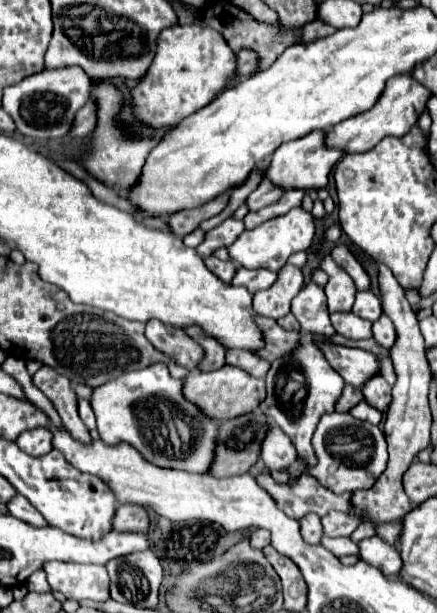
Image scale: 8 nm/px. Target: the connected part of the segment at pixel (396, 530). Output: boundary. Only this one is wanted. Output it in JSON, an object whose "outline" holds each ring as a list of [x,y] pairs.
{"outline":[[[402,522],[378,524],[378,526],[376,526],[376,536],[382,538],[384,542],[388,542],[388,544],[394,546],[394,548],[398,548],[398,534],[402,534]]]}

